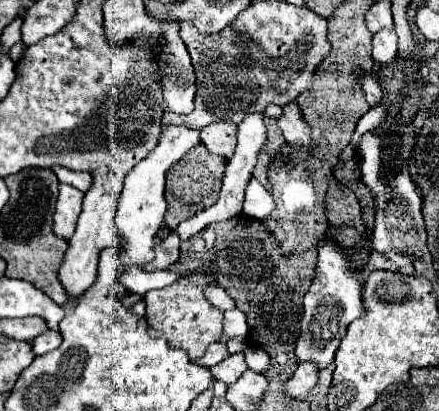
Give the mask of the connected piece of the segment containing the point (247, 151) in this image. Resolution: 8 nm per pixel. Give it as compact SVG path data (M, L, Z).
M248 114L240 124L238 124L238 146L234 150L234 156L228 160L228 166L226 166L226 172L224 172L224 178L222 178L222 190L220 190L220 198L216 204L212 204L210 208L198 212L194 218L190 220L182 220L176 228L178 236L182 240L188 240L190 236L194 236L196 232L200 232L202 228L206 228L208 224L212 222L222 222L222 220L230 220L234 216L238 216L242 212L242 202L244 202L244 190L246 190L246 184L252 176L252 168L256 164L256 156L258 156L258 150L264 146L266 142L266 126L264 126L264 114Z

